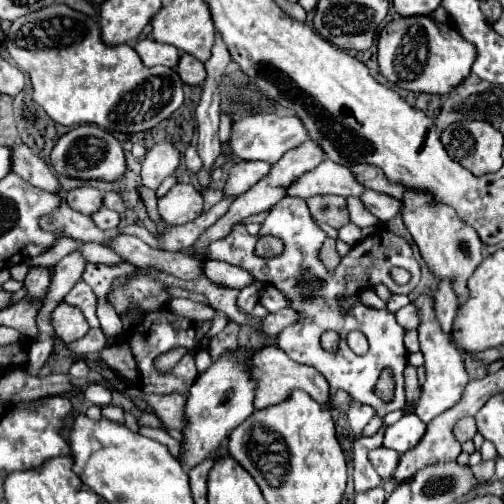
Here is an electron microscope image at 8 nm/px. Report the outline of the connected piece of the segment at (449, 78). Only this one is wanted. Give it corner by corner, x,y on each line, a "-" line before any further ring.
430,16
396,18
382,28
378,40
378,64
382,76
416,94
444,94
456,88
470,74
474,58
476,50
452,26
436,22

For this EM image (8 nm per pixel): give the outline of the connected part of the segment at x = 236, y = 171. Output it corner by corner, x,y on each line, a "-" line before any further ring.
242,162
236,164
230,170
230,178
228,184
224,188
226,196
238,196
244,194
252,184
256,184
260,178
264,178
264,174
268,174
272,166
266,162

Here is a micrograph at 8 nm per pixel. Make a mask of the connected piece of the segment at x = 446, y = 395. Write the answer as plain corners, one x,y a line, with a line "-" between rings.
420,294
416,296
414,300
414,306
418,310
418,316
420,316
420,324
418,324
418,340
420,340
420,352
424,354
424,366
426,366
426,382
422,386
422,398
420,398
420,404
416,408
416,416
428,424
432,418
436,418
438,414
442,414
444,410
452,408
462,392
464,392
464,386
468,384
468,372
464,368
464,362
462,362
462,354
458,350
456,344
452,344
450,340
450,334
442,332
440,328
440,322
436,320
436,312
434,312
434,298
428,296
428,294

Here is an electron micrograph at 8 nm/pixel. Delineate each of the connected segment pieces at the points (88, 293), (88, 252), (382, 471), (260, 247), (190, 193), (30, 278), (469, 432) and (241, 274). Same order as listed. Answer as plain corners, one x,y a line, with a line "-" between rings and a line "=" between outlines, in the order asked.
84,280
76,282
76,286
72,286
72,290
64,296
64,302
68,302
70,306
80,308
90,326
98,326
98,318
96,318
96,296
94,296
92,288
=
82,244
80,254
86,262
100,262
100,264
122,262
122,258
118,254
114,254
112,250
108,250
106,246
100,246
100,244
=
380,446
380,448
370,450
368,458
370,458
372,466
376,468
376,472
380,474
380,478
384,480
382,486
384,486
386,494
392,494
392,490
396,488
396,482
392,480
392,472
396,470
396,464
398,464
398,454
396,454
396,450
390,450
390,448
=
262,236
256,244
256,254
258,256
274,256
282,252
282,242
274,236
=
178,182
166,196
158,198
158,212
170,226
192,222
204,212
204,196
190,184
=
34,266
28,274
26,274
26,280
24,280
24,286
28,288
28,296
42,296
44,290
48,288
48,282
50,282
50,276
48,276
48,268
44,266
=
462,418
462,420
456,422
456,426
452,428
452,434
454,434
454,438
456,438
460,444
472,440
472,436
474,436
476,432
478,432
478,430
476,430
474,418
=
206,260
204,274
210,282
222,284
226,288
244,288
254,282
254,278
246,270
226,264
226,262
218,262
218,260

